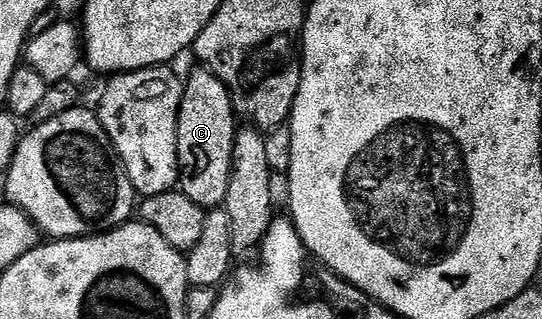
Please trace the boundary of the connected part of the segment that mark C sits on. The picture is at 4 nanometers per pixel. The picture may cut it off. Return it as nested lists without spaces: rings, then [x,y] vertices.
[[[196,67],[184,81],[184,94],[178,111],[178,182],[179,192],[194,199],[206,211],[221,208],[232,170],[232,151],[238,118],[232,109],[232,94],[203,67]]]

